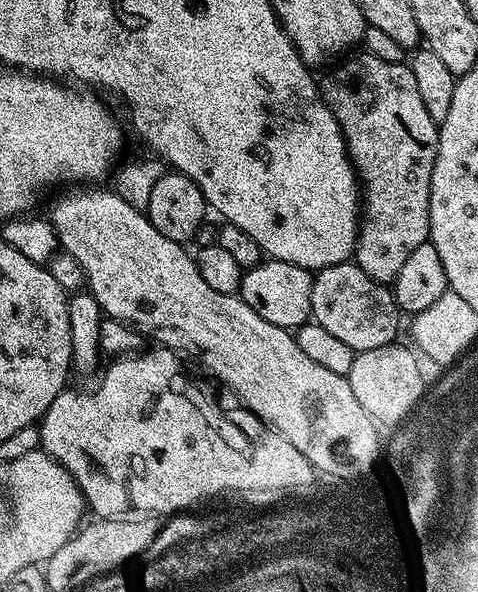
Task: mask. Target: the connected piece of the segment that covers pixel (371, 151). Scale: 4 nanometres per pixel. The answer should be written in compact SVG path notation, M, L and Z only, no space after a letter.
M359 53L353 59L345 58L341 65L333 66L328 76L322 79L322 94L326 105L334 113L338 125L344 134L344 141L348 145L348 157L356 168L359 182L362 184L362 214L360 217L360 234L356 236L356 250L354 261L374 281L391 285L396 282L398 273L402 273L402 265L406 265L406 257L418 249L418 245L429 242L428 230L430 229L430 177L434 173L434 161L438 153L438 141L440 140L440 129L432 120L430 113L426 113L426 105L418 94L418 84L414 82L414 73L407 62L395 63L394 61L382 61L382 57L374 57L367 53Z

